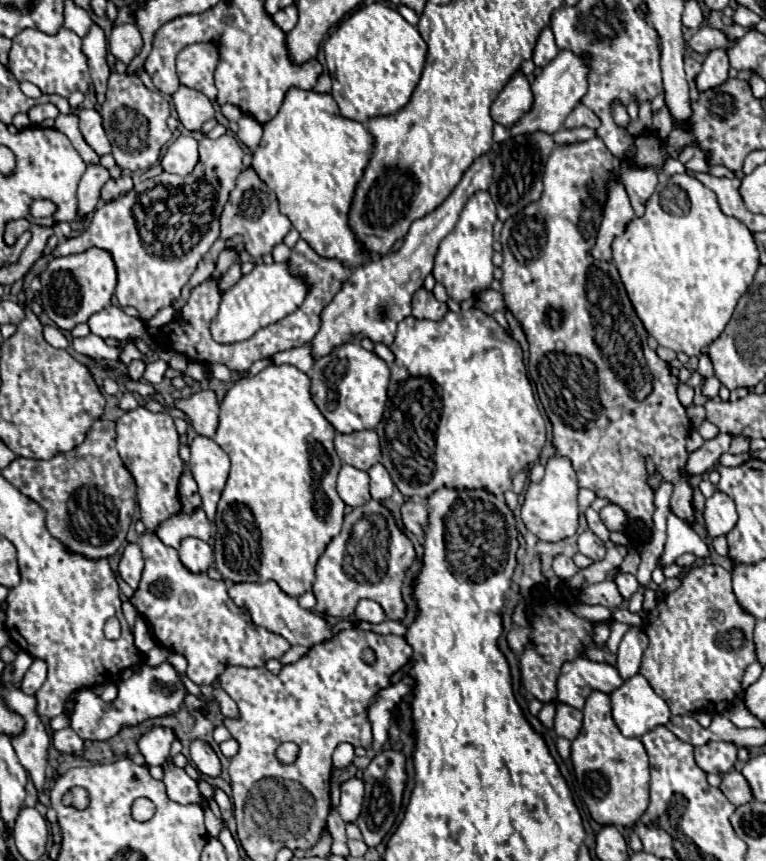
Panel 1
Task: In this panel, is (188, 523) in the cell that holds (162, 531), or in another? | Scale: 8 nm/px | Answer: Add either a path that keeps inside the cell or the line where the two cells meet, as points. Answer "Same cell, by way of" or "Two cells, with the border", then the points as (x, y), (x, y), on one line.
Same cell, by way of (175, 528)

